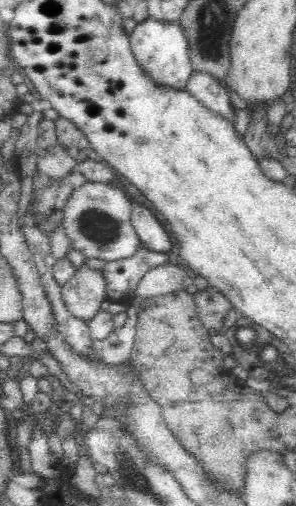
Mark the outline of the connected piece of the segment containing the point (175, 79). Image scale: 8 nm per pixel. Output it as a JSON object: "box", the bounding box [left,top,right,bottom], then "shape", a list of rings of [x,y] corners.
{"box":[129,16,195,90],"shape":[[[150,16],[137,24],[129,34],[131,51],[139,68],[154,84],[167,90],[186,90],[187,82],[195,71],[191,62],[189,44],[178,22],[159,22]]]}

